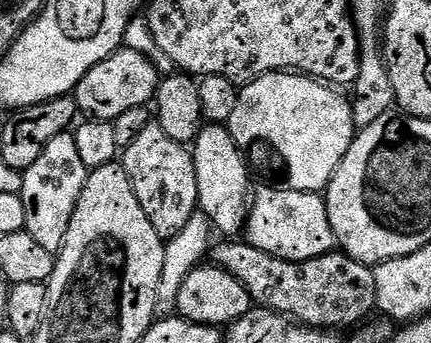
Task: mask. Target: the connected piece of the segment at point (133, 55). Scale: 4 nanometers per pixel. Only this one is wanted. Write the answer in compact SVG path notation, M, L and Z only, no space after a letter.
M120 47L110 53L104 61L97 63L81 79L75 88L75 107L80 114L96 121L114 122L125 111L142 105L150 106L155 100L155 92L159 89L161 74L159 69L143 53L126 47Z

